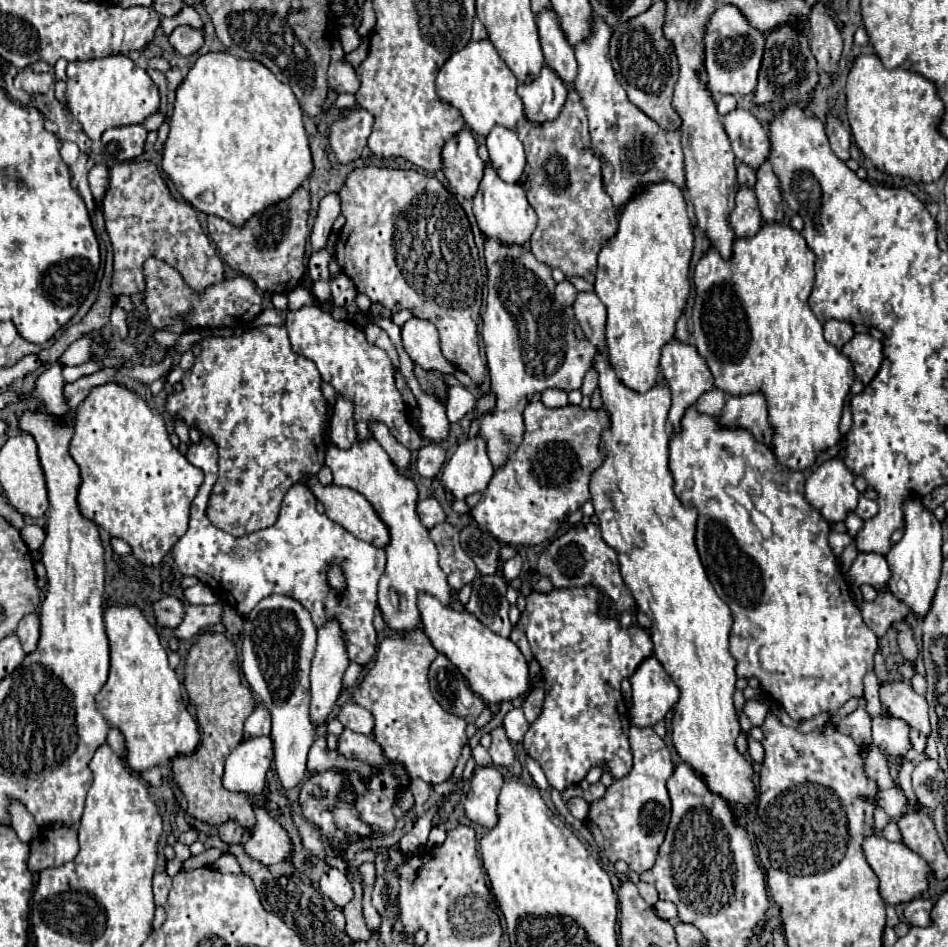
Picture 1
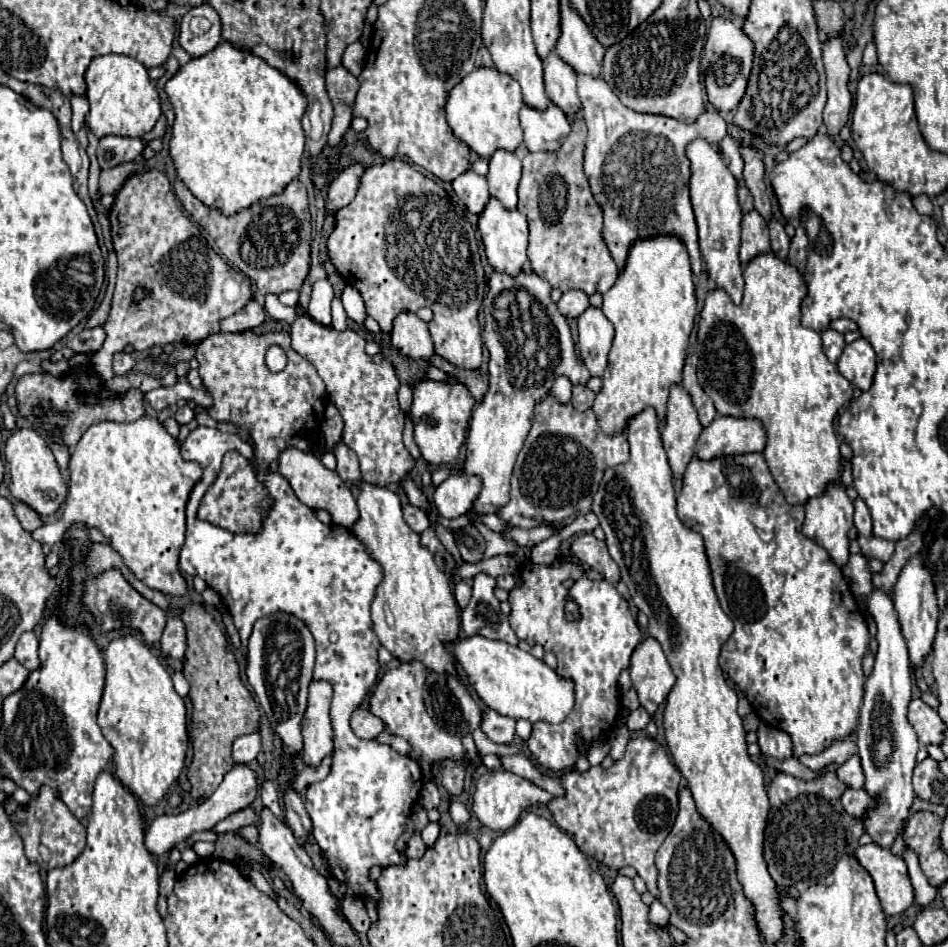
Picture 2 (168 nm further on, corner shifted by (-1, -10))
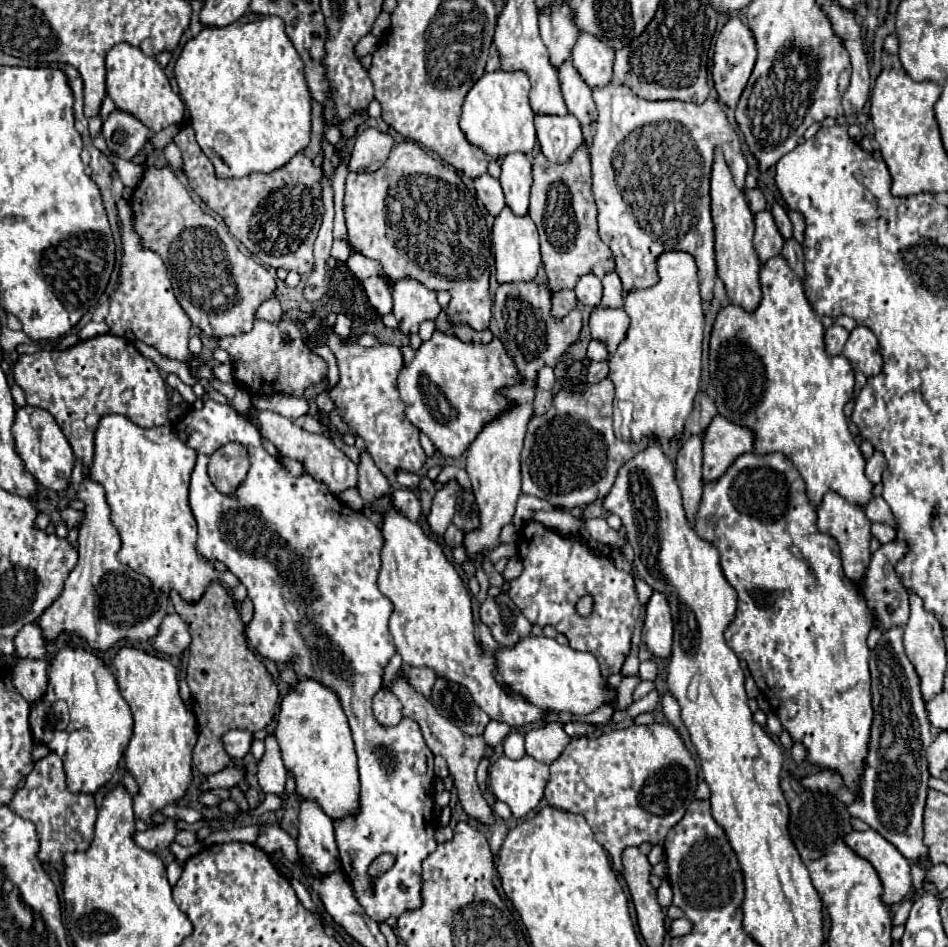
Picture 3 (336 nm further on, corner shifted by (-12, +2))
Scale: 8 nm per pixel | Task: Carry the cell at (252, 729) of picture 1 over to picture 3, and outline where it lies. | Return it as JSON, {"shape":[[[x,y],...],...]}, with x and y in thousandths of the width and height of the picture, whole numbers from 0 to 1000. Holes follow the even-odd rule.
{"shape":[[[239,772],[235,776],[235,791],[244,801],[256,801],[265,791],[267,774],[263,772]]]}

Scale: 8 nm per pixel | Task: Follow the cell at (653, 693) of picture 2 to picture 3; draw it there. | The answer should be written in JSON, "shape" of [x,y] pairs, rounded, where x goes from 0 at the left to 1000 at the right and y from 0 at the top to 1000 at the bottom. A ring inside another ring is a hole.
{"shape":[[[689,624],[680,643],[676,677],[685,683],[687,692],[704,696],[708,692],[708,675],[710,675],[710,656],[704,628],[697,624]]]}

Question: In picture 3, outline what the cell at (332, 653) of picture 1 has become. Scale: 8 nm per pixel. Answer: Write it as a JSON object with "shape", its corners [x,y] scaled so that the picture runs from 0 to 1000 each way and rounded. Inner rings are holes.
{"shape":[[[324,717],[307,725],[294,747],[290,778],[299,806],[311,823],[315,846],[332,846],[351,867],[362,865],[362,861],[374,861],[374,852],[379,852],[374,787],[360,740],[347,725],[324,725]]]}

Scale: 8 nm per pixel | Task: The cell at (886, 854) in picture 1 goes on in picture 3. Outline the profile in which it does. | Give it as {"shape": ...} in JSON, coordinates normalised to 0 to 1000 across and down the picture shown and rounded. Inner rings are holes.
{"shape":[[[898,878],[889,884],[893,894],[898,894],[906,905],[915,907],[931,935],[931,954],[944,956],[950,954],[957,943],[961,943],[961,924],[959,924],[959,909],[925,878]]]}

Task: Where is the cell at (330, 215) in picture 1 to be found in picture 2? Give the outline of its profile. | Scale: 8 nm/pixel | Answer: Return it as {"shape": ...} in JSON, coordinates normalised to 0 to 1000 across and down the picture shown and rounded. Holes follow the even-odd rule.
{"shape":[[[376,172],[371,176],[367,176],[365,181],[361,181],[348,193],[348,200],[346,200],[346,206],[344,206],[344,212],[342,212],[342,221],[344,221],[346,227],[352,229],[361,219],[365,219],[373,210],[382,183],[384,183],[384,176],[380,172]]]}

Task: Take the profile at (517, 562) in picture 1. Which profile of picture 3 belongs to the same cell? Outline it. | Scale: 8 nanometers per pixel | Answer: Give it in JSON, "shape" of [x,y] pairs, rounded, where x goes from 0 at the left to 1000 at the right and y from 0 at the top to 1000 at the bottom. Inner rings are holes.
{"shape":[[[539,588],[539,590],[537,590],[537,595],[535,595],[535,599],[533,599],[533,603],[531,603],[528,607],[531,607],[531,611],[539,614],[539,611],[543,611],[543,609],[547,609],[547,607],[550,607],[550,601],[552,601],[550,592],[547,592],[545,588]]]}

